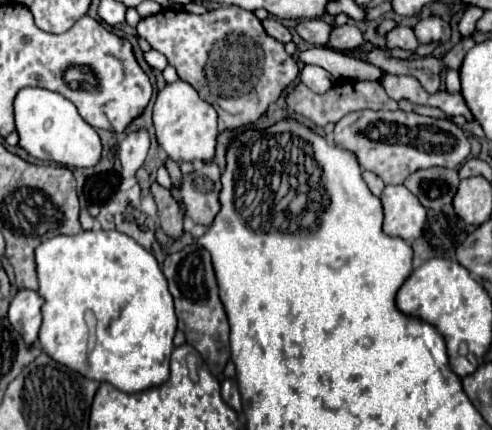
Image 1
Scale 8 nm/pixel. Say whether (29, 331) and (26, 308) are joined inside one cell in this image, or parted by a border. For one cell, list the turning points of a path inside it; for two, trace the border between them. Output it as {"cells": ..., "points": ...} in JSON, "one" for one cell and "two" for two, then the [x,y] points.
{"cells":"one","points":[[25,320]]}

